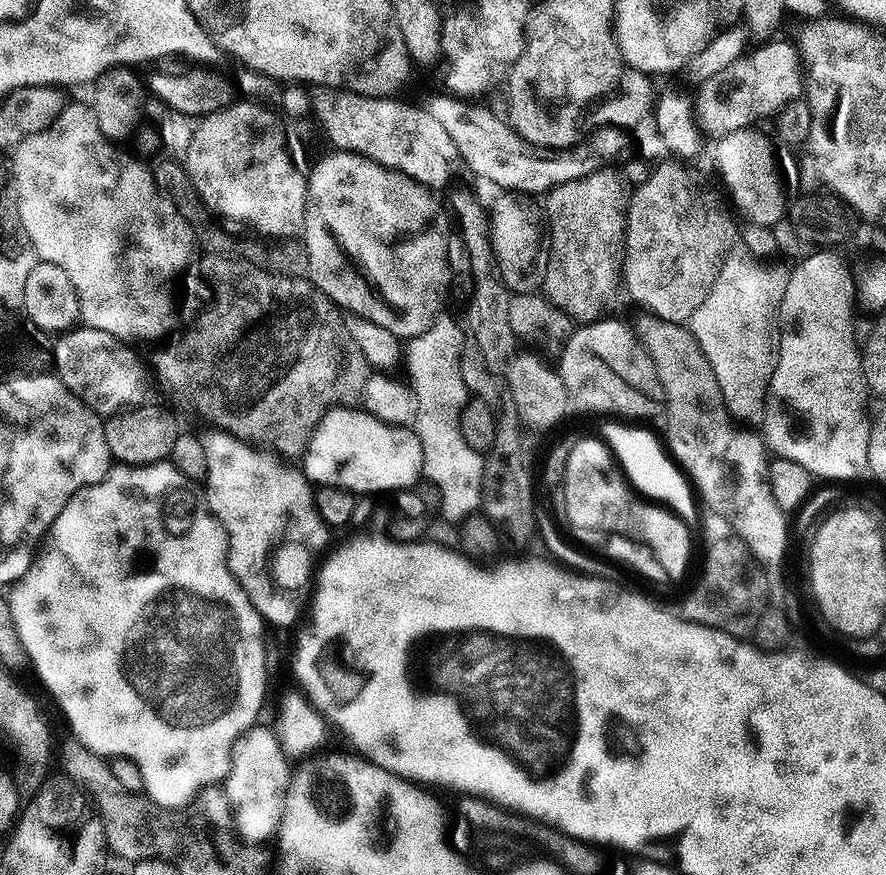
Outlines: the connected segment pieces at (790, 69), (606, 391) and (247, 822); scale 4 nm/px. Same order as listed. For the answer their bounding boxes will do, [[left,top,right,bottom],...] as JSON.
[[694,38,804,138],[558,318,658,422],[222,726,290,845]]

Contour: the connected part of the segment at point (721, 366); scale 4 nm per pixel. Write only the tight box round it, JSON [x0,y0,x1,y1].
[690,250,789,422]

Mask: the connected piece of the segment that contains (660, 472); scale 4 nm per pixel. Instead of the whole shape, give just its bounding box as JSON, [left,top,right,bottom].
[600,420,698,528]

